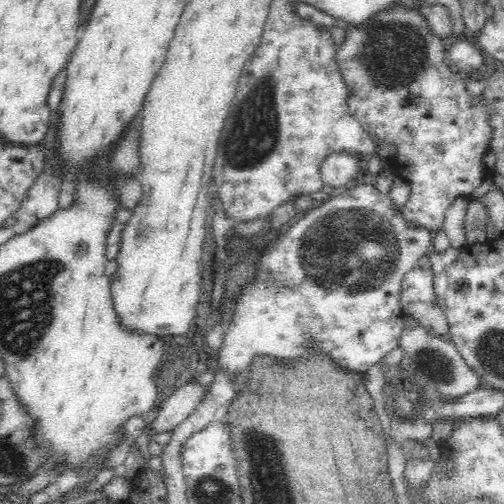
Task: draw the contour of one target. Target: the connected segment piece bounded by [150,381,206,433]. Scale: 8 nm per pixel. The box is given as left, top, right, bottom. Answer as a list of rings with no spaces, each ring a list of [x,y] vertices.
[[[190,381],[177,388],[163,403],[150,428],[155,433],[176,429],[202,402],[206,387]]]

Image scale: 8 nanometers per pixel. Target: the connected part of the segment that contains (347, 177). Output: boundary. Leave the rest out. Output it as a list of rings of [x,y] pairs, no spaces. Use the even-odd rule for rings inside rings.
[[[338,152],[326,156],[320,166],[322,182],[333,188],[348,186],[363,171],[359,157],[348,152]]]

